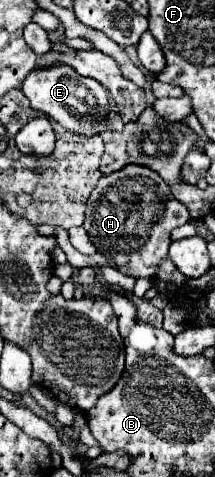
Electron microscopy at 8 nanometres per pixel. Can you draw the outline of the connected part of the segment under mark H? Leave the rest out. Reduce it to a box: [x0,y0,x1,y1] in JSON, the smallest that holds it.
[83,166,189,278]

